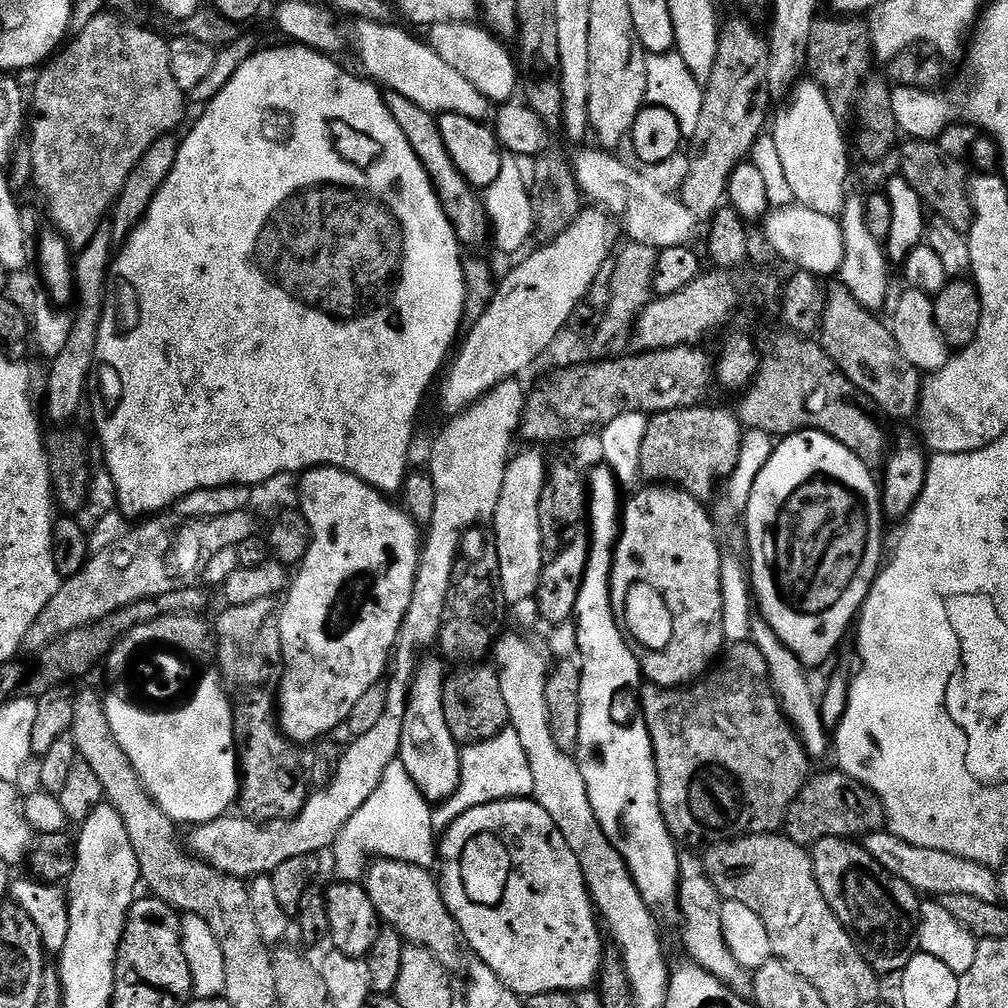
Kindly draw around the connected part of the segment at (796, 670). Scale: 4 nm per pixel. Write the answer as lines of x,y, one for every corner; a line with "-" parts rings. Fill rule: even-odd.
753,619
750,639
753,644
758,646
758,650
762,650
762,658
766,658
772,690
780,700
780,709
783,710
784,715
788,717
788,721
792,723
792,727
800,736
802,746
808,752
809,757
824,756
827,752
829,755
830,730
823,724
818,692
812,689
812,684
808,681
809,669
805,668
804,663
781,642
778,634
774,634
774,630
770,630
770,626
765,620

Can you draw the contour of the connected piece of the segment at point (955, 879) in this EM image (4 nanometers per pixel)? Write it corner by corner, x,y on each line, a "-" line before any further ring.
890,830
870,832
862,840
864,848
890,874
902,878
917,893
929,892
929,897
946,898
950,894
970,894
970,898
982,898
982,902
1000,900
998,876
991,868
974,862
970,858
958,858
958,854
946,854
946,850
926,850
922,846
910,846

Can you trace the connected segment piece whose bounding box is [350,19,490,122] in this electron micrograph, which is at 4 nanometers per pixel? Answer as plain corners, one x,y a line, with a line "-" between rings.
357,19
350,32
350,44
356,47
364,68
369,72
371,79
381,89
389,92
403,94
410,98
410,102
418,102
422,110
433,114
449,112
450,114
462,114
466,118
474,118
481,122
487,121
490,116
490,101
479,92
473,84
454,66
442,62
442,58
432,48
432,45
395,28
392,22
378,20

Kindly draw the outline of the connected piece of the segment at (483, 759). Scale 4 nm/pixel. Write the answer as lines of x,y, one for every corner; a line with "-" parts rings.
511,726
494,738
482,740
478,744
468,744
460,750
460,781
450,798
440,801
432,809
432,827
447,830
459,816
483,804
495,800
518,800
532,796
534,778
530,774
530,762
522,742

